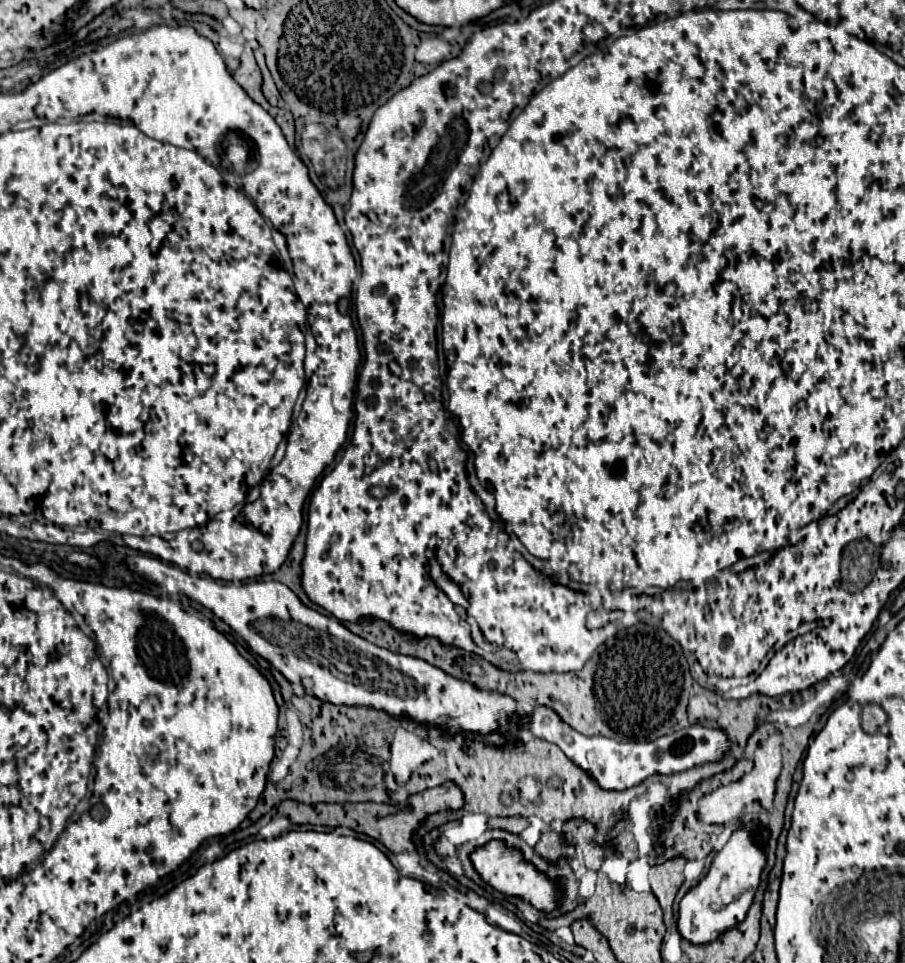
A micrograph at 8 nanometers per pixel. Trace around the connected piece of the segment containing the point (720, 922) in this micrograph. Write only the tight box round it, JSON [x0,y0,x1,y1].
[679,817,765,943]

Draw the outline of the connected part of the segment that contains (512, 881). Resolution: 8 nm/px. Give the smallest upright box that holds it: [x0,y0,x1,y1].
[471,841,557,911]

